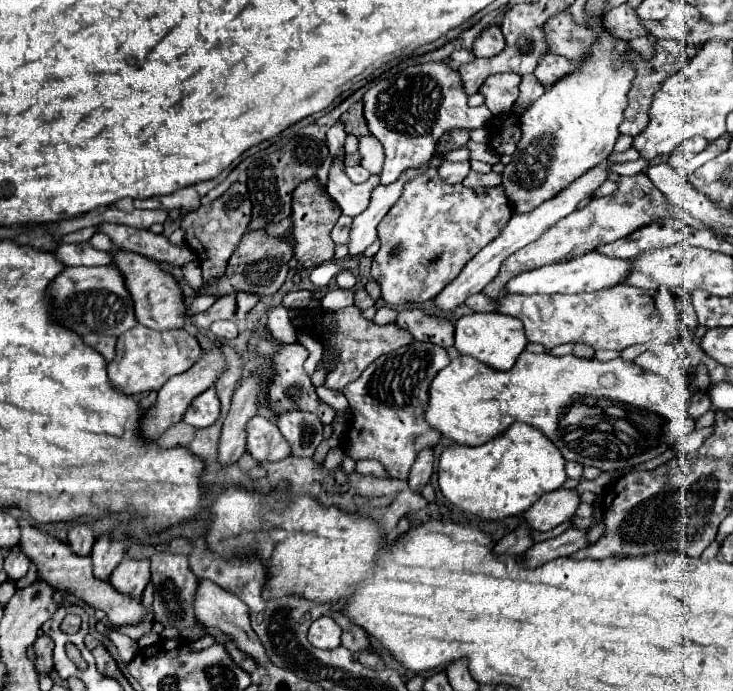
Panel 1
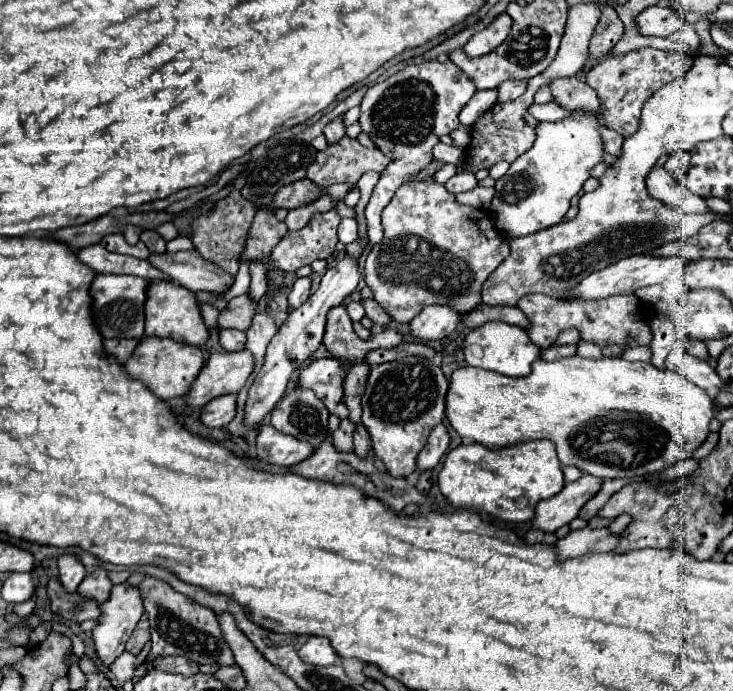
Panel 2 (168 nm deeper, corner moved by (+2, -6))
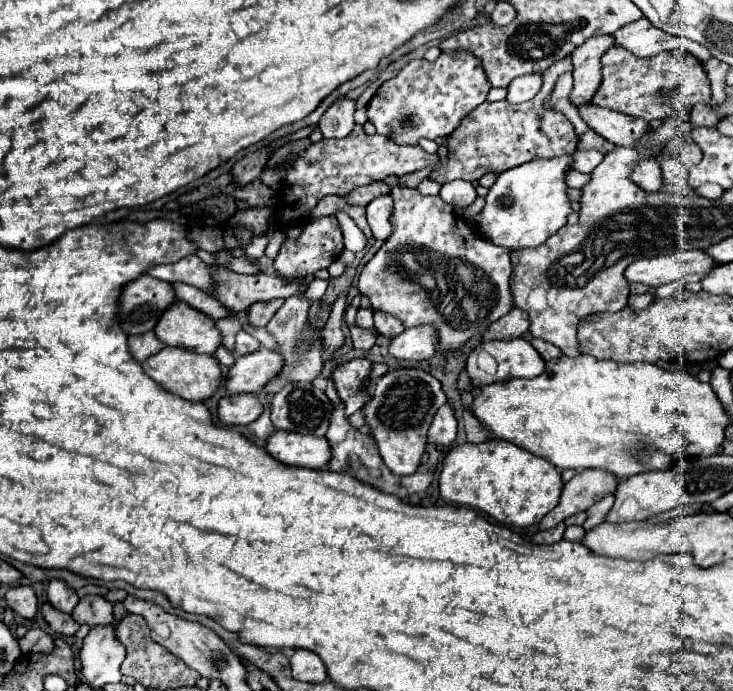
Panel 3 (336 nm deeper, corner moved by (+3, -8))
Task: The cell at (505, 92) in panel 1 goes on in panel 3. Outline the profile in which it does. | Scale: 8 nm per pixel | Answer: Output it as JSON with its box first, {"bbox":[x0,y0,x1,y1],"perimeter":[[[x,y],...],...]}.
{"bbox":[507,73,543,103],"perimeter":[[[541,73],[515,77],[515,81],[511,81],[511,85],[509,85],[507,101],[511,101],[511,103],[525,103],[525,101],[533,99],[537,95],[537,91],[541,89],[541,83],[543,83],[543,75]]]}

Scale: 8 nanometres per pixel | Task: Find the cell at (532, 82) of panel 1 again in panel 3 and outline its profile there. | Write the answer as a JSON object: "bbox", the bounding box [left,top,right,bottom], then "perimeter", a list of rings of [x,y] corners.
{"bbox":[549,73,589,137],"perimeter":[[[563,73],[555,85],[555,91],[551,93],[551,99],[549,99],[549,105],[563,111],[565,117],[569,117],[569,121],[575,125],[575,131],[577,131],[577,137],[583,137],[583,131],[587,131],[589,127],[585,125],[585,121],[579,117],[579,111],[569,103],[569,93],[573,89],[573,77],[571,73]]]}

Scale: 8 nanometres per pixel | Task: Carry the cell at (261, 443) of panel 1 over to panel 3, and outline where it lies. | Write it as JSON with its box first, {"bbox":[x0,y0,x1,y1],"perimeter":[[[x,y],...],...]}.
{"bbox":[265,431,331,469],"perimeter":[[[275,431],[265,445],[267,453],[285,465],[325,469],[331,459],[331,447],[325,437]]]}

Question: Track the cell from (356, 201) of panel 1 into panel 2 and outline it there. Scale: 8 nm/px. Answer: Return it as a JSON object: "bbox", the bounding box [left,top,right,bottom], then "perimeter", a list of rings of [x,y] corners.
{"bbox":[324,117,346,145],"perimeter":[[[342,117],[330,121],[330,123],[326,125],[326,129],[324,129],[324,137],[326,137],[326,141],[328,141],[330,145],[338,143],[344,135],[346,135],[346,129],[344,129],[344,125],[342,125]]]}

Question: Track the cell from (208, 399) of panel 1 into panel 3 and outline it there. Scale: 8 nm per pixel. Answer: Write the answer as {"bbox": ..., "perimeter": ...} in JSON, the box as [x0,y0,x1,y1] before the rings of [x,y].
{"bbox":[219,393,263,427],"perimeter":[[[235,393],[219,401],[219,421],[229,427],[245,427],[259,419],[263,403],[255,393]]]}

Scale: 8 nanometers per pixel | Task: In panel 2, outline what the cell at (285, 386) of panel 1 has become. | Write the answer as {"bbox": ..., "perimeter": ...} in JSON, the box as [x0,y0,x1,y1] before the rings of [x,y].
{"bbox":[298,359,348,419],"perimeter":[[[314,359],[308,367],[300,369],[298,373],[298,387],[310,389],[316,393],[316,397],[326,405],[328,413],[346,419],[348,409],[342,403],[342,383],[344,383],[346,371],[342,363],[336,363],[334,359]]]}

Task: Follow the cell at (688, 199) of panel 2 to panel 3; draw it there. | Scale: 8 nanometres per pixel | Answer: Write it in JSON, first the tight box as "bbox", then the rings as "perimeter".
{"bbox":[631,157,663,191],"perimeter":[[[653,157],[639,159],[631,171],[631,181],[645,191],[659,191],[663,183],[661,183],[661,167],[657,159]]]}

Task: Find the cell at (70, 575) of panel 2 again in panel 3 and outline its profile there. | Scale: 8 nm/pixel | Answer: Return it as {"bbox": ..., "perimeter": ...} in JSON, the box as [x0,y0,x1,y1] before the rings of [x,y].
{"bbox":[47,581,79,613],"perimeter":[[[51,581],[49,589],[47,589],[47,601],[63,613],[71,613],[79,601],[77,593],[73,589],[69,589],[67,585],[63,585],[63,581]]]}

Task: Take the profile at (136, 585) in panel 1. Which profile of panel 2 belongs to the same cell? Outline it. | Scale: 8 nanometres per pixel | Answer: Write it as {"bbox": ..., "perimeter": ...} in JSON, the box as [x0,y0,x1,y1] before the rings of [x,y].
{"bbox":[92,583,144,665],"perimeter":[[[128,583],[114,585],[110,599],[104,601],[100,609],[102,617],[98,619],[98,627],[92,631],[92,639],[98,657],[110,665],[118,655],[124,653],[124,643],[144,613],[138,587]]]}

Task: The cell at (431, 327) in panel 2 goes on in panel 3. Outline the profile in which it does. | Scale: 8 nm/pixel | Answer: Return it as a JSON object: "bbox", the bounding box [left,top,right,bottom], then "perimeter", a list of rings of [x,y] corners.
{"bbox":[389,327,435,361],"perimeter":[[[431,327],[405,329],[399,337],[391,339],[389,353],[395,359],[425,361],[435,355],[435,331]]]}

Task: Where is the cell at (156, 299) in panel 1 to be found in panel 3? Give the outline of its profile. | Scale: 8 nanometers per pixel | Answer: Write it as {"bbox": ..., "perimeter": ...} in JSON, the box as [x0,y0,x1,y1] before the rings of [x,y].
{"bbox":[155,301,221,355],"perimeter":[[[183,301],[173,303],[163,313],[155,327],[155,335],[165,345],[207,355],[213,355],[221,345],[221,333],[215,327],[215,321]]]}

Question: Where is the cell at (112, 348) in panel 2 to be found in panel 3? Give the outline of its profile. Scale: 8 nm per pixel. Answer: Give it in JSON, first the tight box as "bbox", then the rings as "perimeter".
{"bbox":[129,331,163,363],"perimeter":[[[149,331],[145,335],[131,335],[129,337],[129,347],[131,347],[133,357],[141,363],[147,357],[159,353],[163,349],[163,343],[157,339],[157,335],[153,331]]]}

